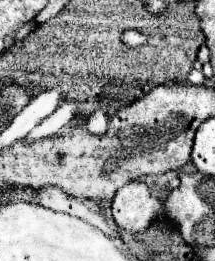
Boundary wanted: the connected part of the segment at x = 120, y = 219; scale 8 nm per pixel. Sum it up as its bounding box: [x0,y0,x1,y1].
[110,181,164,233]

